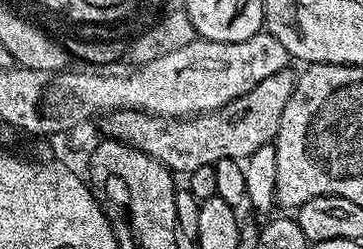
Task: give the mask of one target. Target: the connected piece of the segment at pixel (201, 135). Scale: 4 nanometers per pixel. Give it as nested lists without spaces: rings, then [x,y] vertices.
[[[283,70],[264,78],[260,86],[252,86],[236,103],[228,104],[219,112],[207,112],[201,116],[171,118],[153,116],[140,110],[116,110],[105,113],[97,121],[101,135],[108,140],[119,140],[152,158],[156,158],[175,174],[189,174],[200,170],[200,166],[217,164],[219,160],[244,162],[260,146],[271,143],[278,134],[284,106],[292,98],[296,83],[295,73]]]

